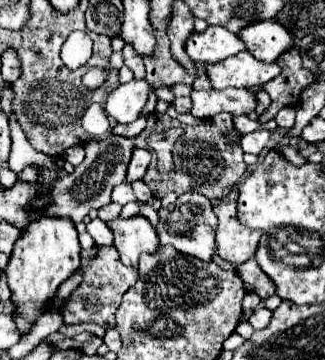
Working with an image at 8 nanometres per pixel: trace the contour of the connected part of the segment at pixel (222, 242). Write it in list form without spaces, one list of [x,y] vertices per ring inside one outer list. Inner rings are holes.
[[[220,202],[214,206],[214,212],[220,220],[220,226],[216,230],[218,256],[236,266],[254,258],[262,234],[260,230],[250,230],[236,218],[236,202]]]

